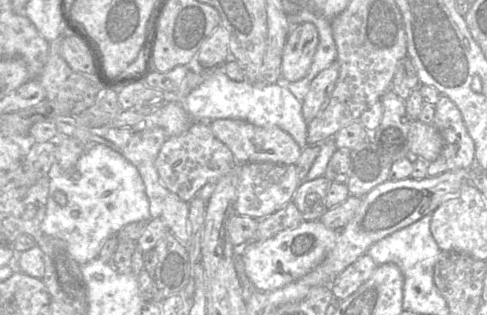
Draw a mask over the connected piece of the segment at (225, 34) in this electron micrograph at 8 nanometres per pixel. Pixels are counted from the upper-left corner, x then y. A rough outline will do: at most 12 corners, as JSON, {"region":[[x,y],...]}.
{"region":[[219,25],[202,43],[201,67],[223,65],[229,58],[229,32]]}

